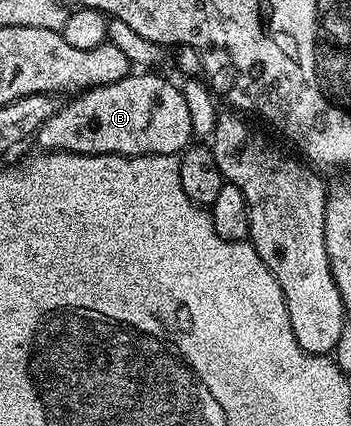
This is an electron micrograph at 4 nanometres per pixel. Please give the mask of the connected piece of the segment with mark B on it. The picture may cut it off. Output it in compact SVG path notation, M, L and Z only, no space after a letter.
M139 72L122 76L117 82L99 84L88 88L82 94L75 94L64 103L40 126L37 133L38 147L53 152L72 152L96 156L113 154L114 156L175 156L192 143L189 106L185 106L183 89L178 83L170 84L163 76L154 76L151 72Z

